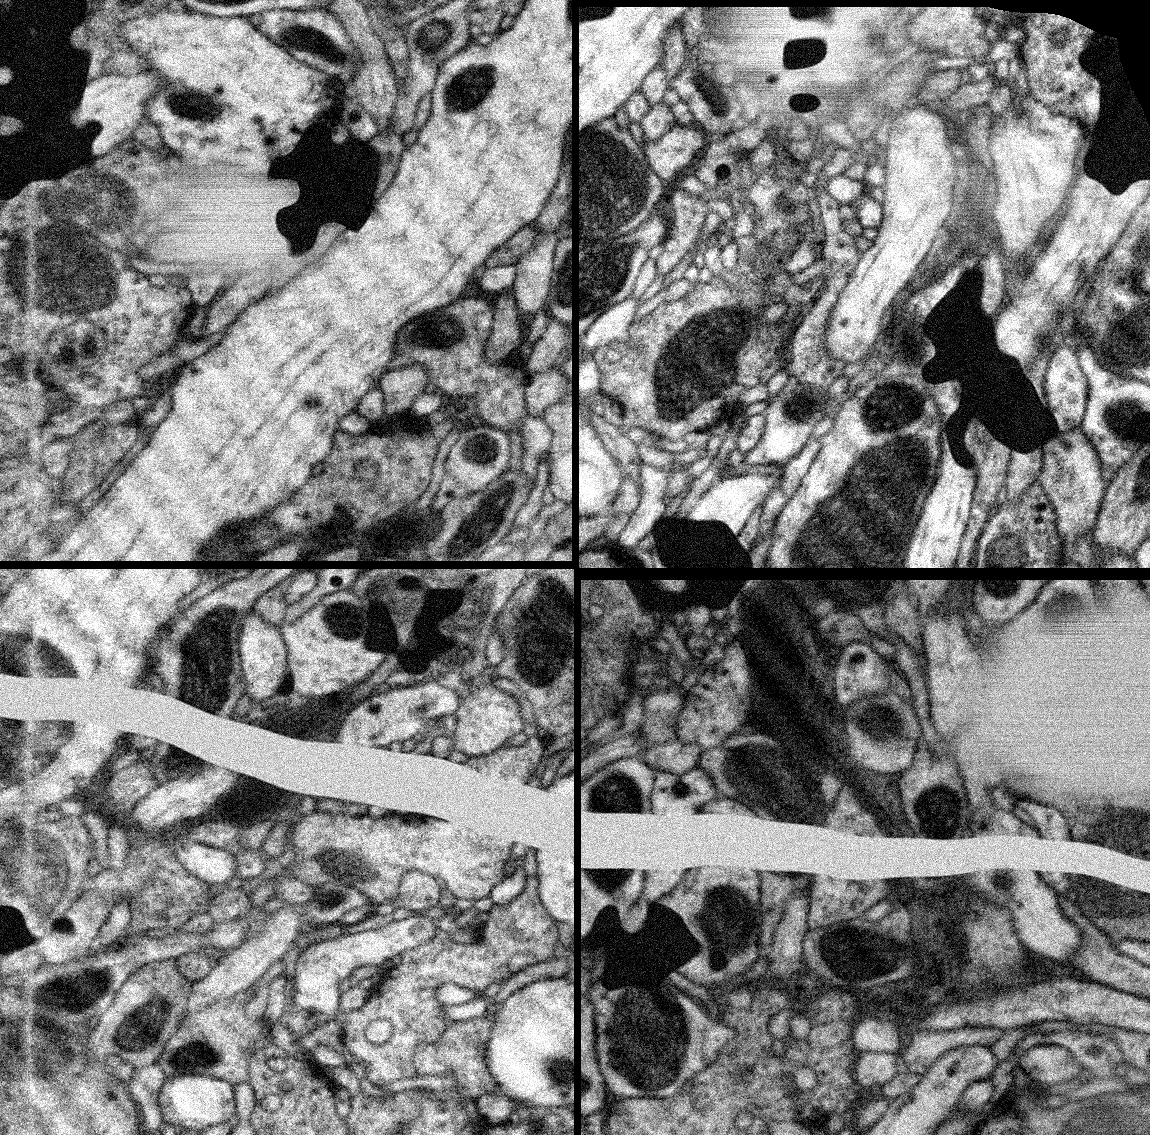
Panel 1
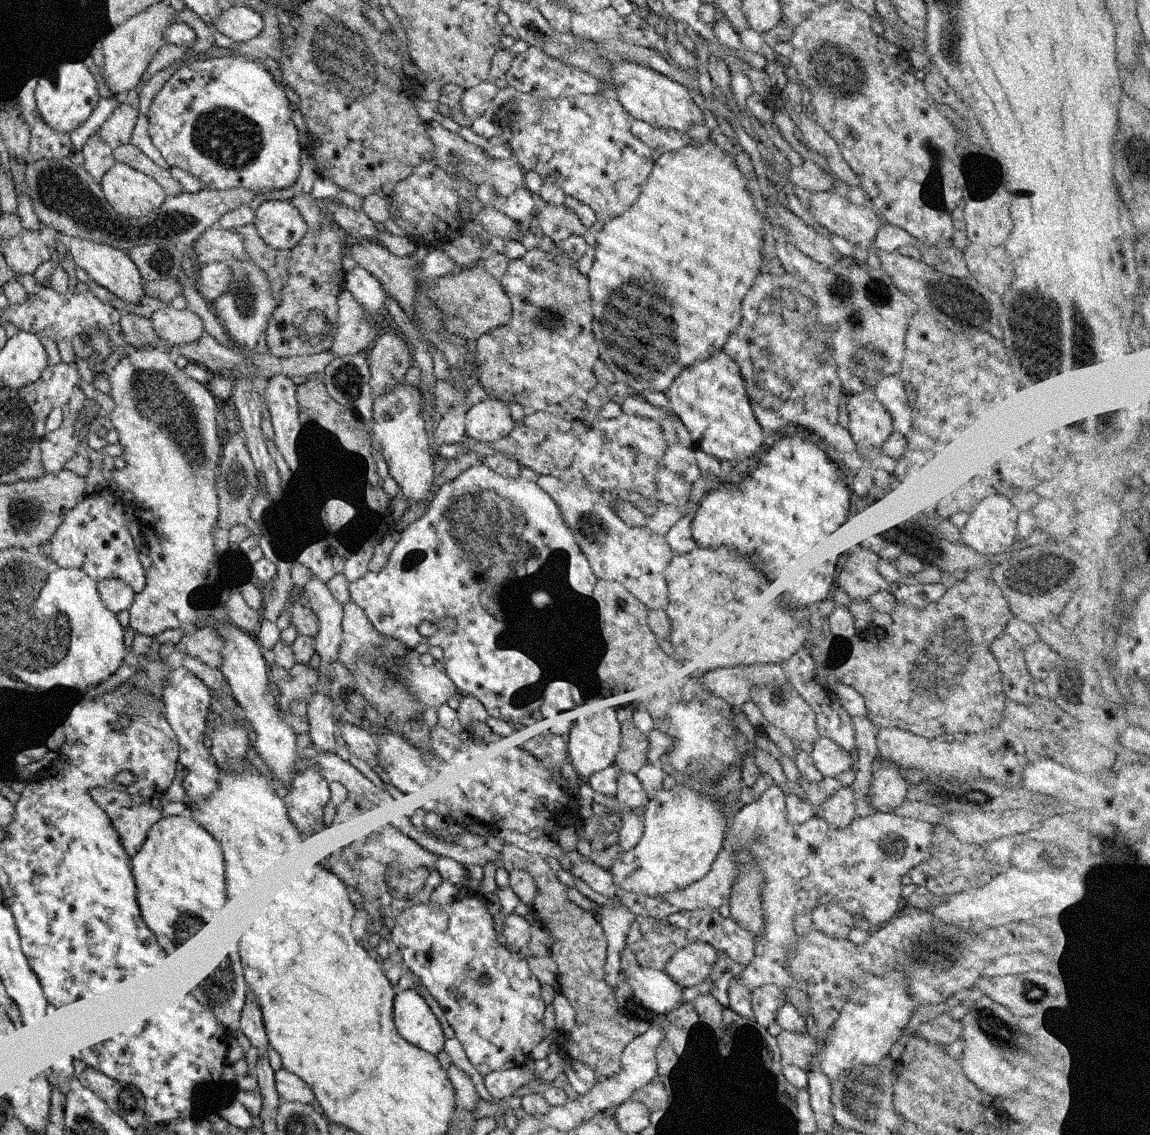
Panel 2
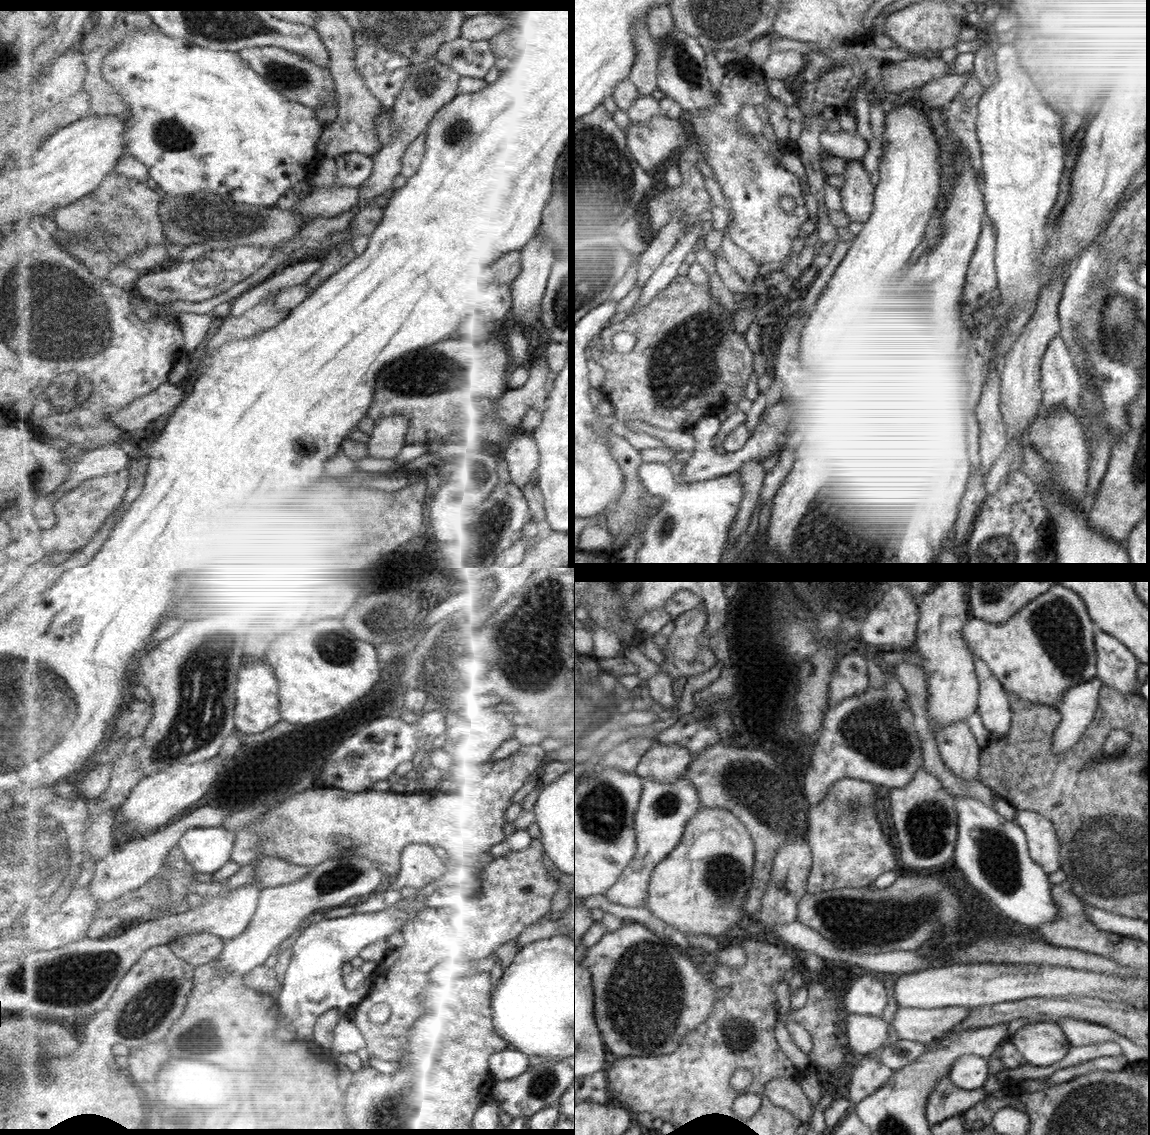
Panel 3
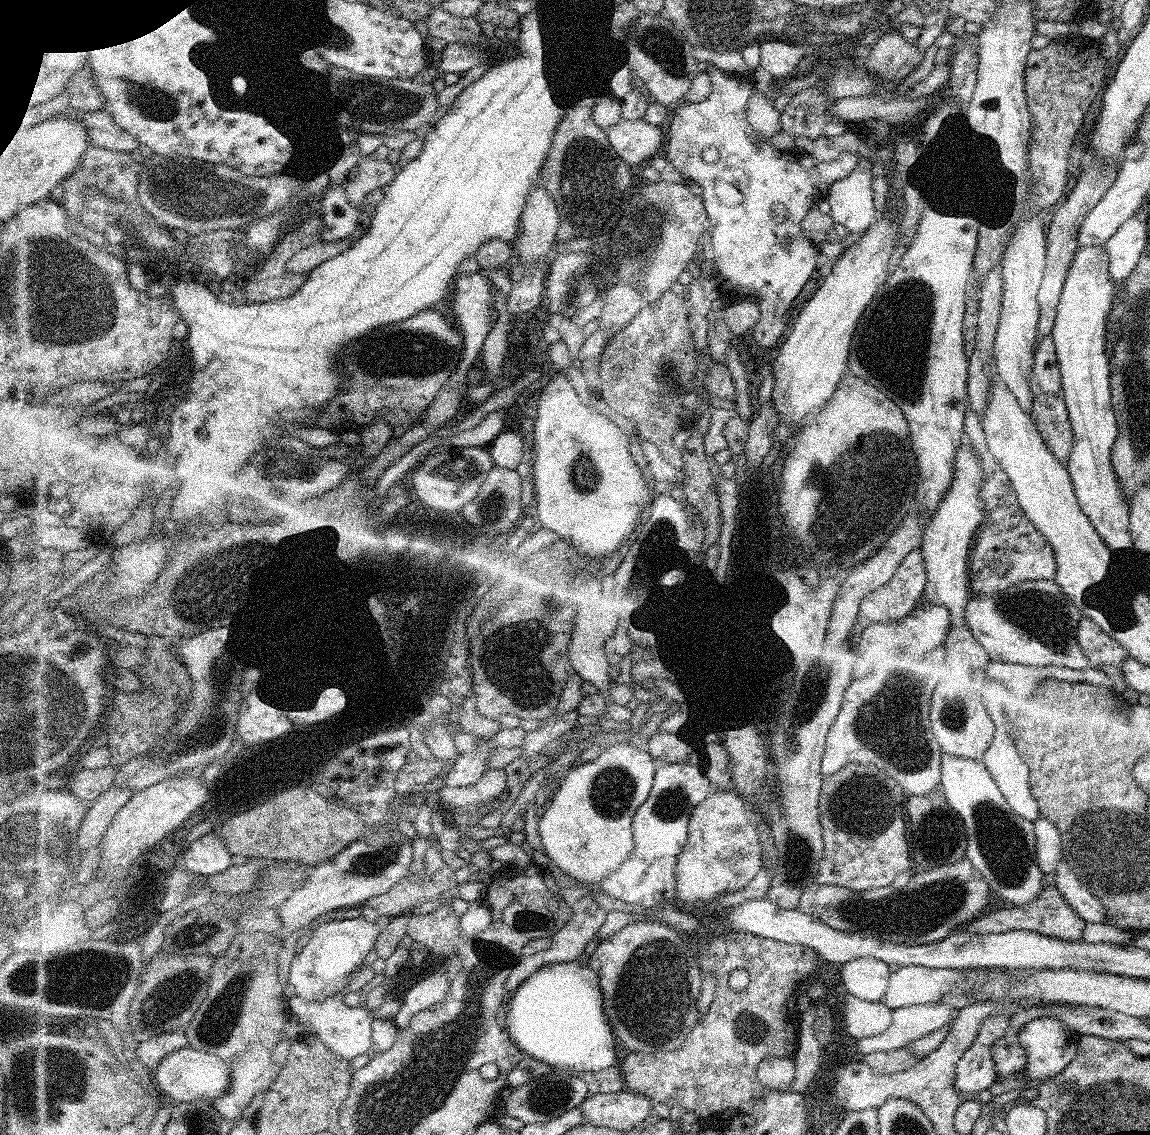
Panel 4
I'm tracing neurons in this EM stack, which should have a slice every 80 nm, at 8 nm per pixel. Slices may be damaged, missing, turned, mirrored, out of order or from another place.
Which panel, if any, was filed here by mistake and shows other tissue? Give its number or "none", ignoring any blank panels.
2

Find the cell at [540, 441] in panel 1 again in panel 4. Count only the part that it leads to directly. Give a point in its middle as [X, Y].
[508, 450]

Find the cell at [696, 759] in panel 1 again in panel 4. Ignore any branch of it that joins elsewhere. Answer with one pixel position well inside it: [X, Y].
[668, 748]

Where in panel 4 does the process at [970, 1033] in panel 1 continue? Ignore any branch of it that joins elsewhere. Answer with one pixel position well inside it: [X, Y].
[915, 1021]

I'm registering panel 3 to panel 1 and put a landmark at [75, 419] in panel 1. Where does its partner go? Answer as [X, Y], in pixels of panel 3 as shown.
[66, 469]

